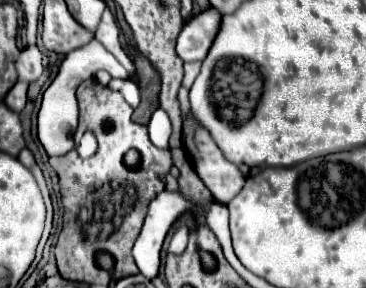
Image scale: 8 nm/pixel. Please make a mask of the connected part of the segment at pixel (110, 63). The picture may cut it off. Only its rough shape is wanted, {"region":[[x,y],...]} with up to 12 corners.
{"region":[[94,39],[74,49],[44,91],[38,139],[48,155],[74,147],[76,89],[122,65]]}

